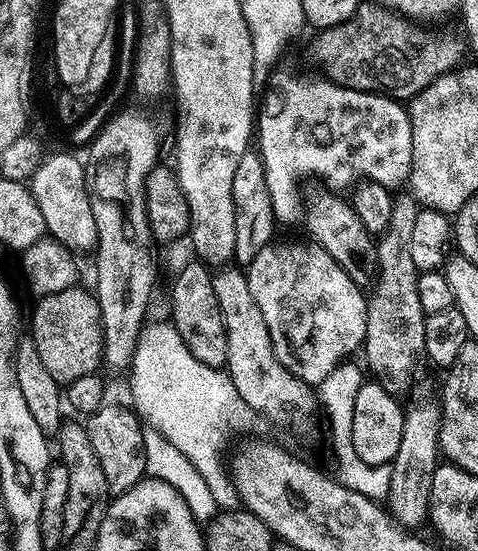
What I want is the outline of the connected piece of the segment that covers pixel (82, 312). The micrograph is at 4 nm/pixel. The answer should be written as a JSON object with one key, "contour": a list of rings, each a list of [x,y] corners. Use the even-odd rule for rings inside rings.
{"contour":[[[77,285],[64,289],[60,293],[50,293],[35,300],[36,308],[32,311],[32,328],[30,334],[34,346],[38,348],[38,354],[42,362],[46,364],[46,370],[50,377],[61,385],[70,381],[78,381],[78,377],[95,375],[101,370],[103,360],[103,325],[102,313],[99,311],[99,301],[91,290],[83,291],[83,286]]]}

